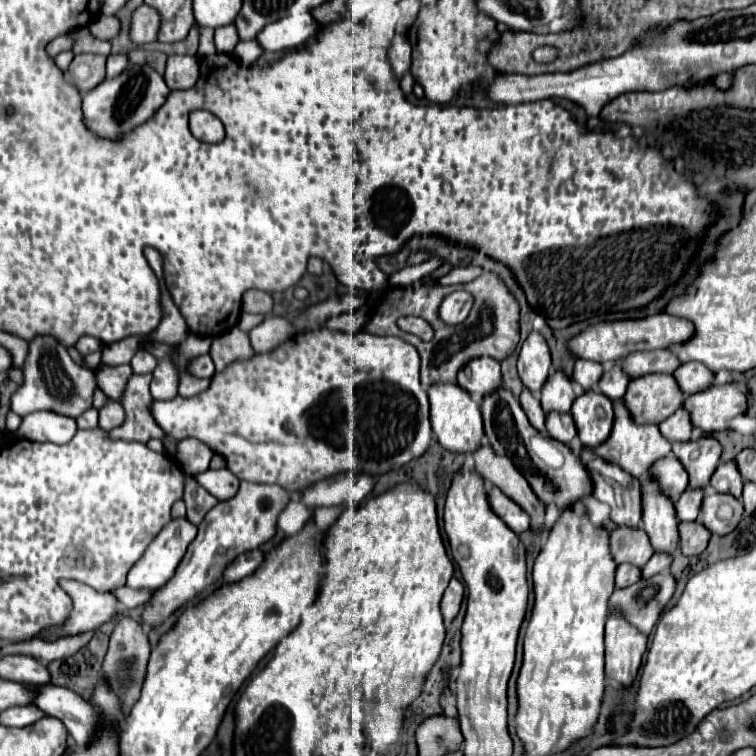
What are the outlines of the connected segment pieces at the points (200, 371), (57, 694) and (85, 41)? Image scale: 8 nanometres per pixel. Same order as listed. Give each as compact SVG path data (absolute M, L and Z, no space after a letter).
M198 355L186 363L186 373L192 377L212 377L214 375L214 363L210 355Z
M46 685L42 687L42 699L38 699L34 705L42 707L42 711L46 711L50 717L60 719L78 747L86 743L86 735L90 735L90 723L94 723L94 711L90 711L90 703L86 703L80 695L74 695L64 687Z
M80 27L80 29L68 31L66 35L70 35L70 37L74 39L74 47L72 47L72 53L74 53L74 55L82 53L110 55L110 43L96 39L96 37L90 33L88 27Z

